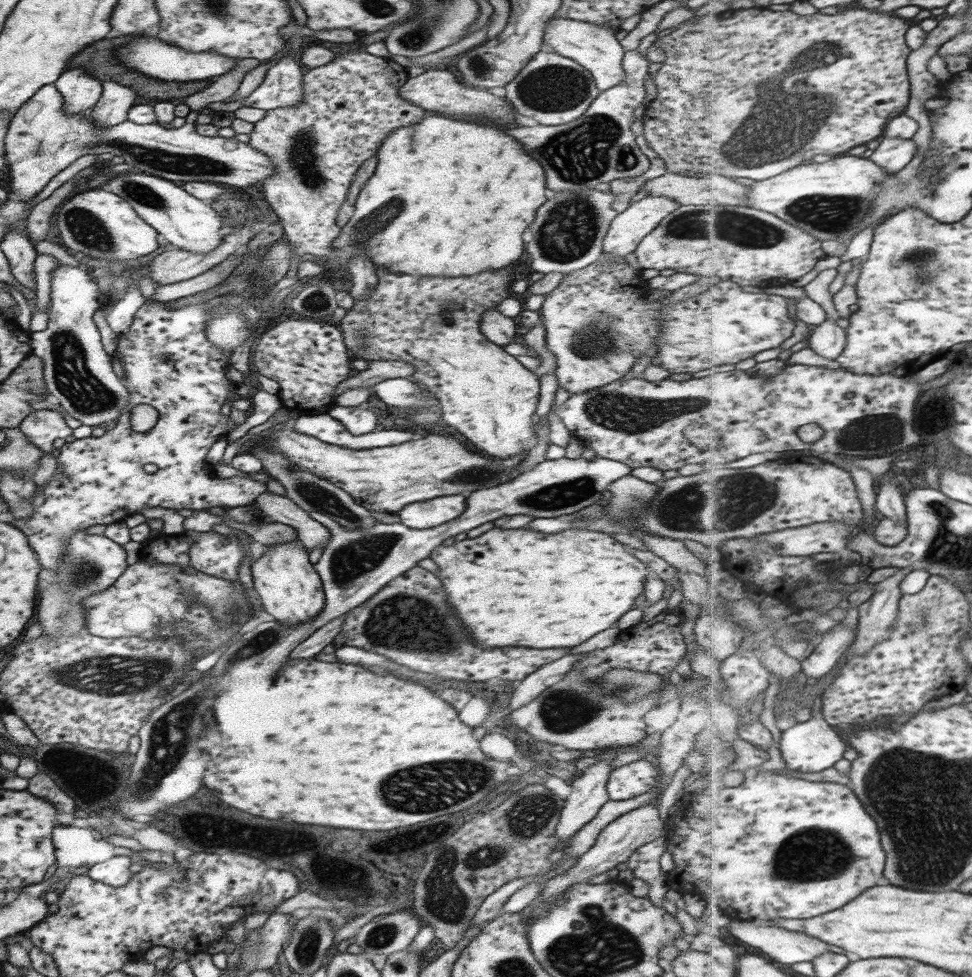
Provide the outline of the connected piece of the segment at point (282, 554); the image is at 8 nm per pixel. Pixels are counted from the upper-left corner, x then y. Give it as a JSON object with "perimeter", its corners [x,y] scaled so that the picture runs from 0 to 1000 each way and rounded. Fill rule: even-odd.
{"perimeter":[[[297,554],[271,559],[270,565],[257,577],[259,599],[266,609],[271,625],[279,628],[288,640],[300,642],[317,636],[330,625],[334,618],[331,596],[323,578],[316,573],[316,568],[312,558],[303,558],[301,554]]]}

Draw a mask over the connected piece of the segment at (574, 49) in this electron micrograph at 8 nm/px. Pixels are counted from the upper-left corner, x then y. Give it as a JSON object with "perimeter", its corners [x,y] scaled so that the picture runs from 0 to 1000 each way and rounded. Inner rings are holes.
{"perimeter":[[[569,17],[562,23],[558,43],[563,44],[570,54],[586,59],[606,73],[612,88],[617,92],[637,88],[642,81],[640,71],[641,49],[632,38],[633,31],[624,26],[597,20]]]}

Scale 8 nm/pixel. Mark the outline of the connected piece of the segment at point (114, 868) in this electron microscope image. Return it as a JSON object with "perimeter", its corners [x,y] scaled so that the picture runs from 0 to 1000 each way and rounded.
{"perimeter":[[[112,875],[108,879],[101,879],[90,890],[90,898],[111,907],[129,907],[138,894],[138,886],[129,876]]]}

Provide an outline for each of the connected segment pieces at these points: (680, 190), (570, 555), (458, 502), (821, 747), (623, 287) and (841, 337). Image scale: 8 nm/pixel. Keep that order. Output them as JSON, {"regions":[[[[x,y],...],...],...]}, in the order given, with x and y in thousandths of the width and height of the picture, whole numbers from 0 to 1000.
{"regions":[[[[684,176],[676,182],[664,185],[657,194],[665,194],[667,200],[690,202],[699,210],[713,211],[765,211],[771,212],[771,190],[760,188],[754,181],[746,179],[712,180],[699,177]]],[[[505,540],[491,551],[464,555],[462,559],[451,557],[440,570],[450,579],[448,590],[454,594],[466,628],[478,641],[487,659],[495,663],[583,663],[594,661],[610,649],[627,643],[660,608],[662,595],[671,588],[664,577],[641,561],[642,558],[633,555],[626,547],[608,542],[579,542],[573,547],[559,547],[540,540]]],[[[474,506],[451,508],[418,516],[407,524],[410,535],[425,542],[445,540],[470,530],[478,522]]],[[[841,725],[837,733],[830,739],[821,739],[814,745],[805,748],[802,755],[802,770],[809,786],[822,788],[824,790],[847,790],[855,784],[859,784],[863,778],[867,778],[867,772],[871,770],[872,763],[867,759],[867,755],[849,739],[845,733],[846,728]]],[[[612,267],[599,275],[581,279],[578,288],[560,302],[555,319],[562,340],[562,356],[573,367],[570,379],[573,395],[585,403],[600,403],[637,389],[647,381],[657,365],[674,365],[674,344],[680,339],[678,332],[681,328],[677,321],[681,319],[681,311],[667,308],[663,304],[662,299],[672,291],[668,287],[657,286],[653,281],[656,275],[650,267],[621,271]]],[[[851,328],[841,334],[830,346],[831,354],[841,363],[853,368],[861,369],[871,355],[871,337],[869,330]]]]}

